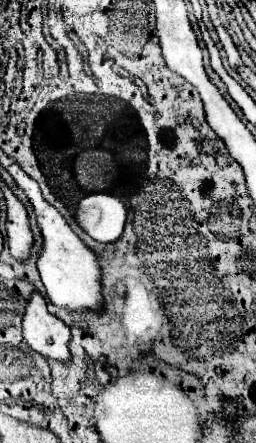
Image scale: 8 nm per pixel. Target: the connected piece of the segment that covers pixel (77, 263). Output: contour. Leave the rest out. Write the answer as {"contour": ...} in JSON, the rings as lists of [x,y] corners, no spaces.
{"contour":[[[34,183],[34,187],[28,187],[28,189],[22,187],[22,189],[26,191],[26,197],[30,199],[34,207],[36,221],[38,221],[38,227],[44,239],[36,265],[38,265],[42,283],[46,287],[48,299],[58,307],[68,307],[70,311],[100,309],[102,305],[100,267],[98,267],[96,255],[92,255],[92,251],[74,235],[74,231],[68,227],[64,217],[50,203],[44,201],[38,183]]]}

